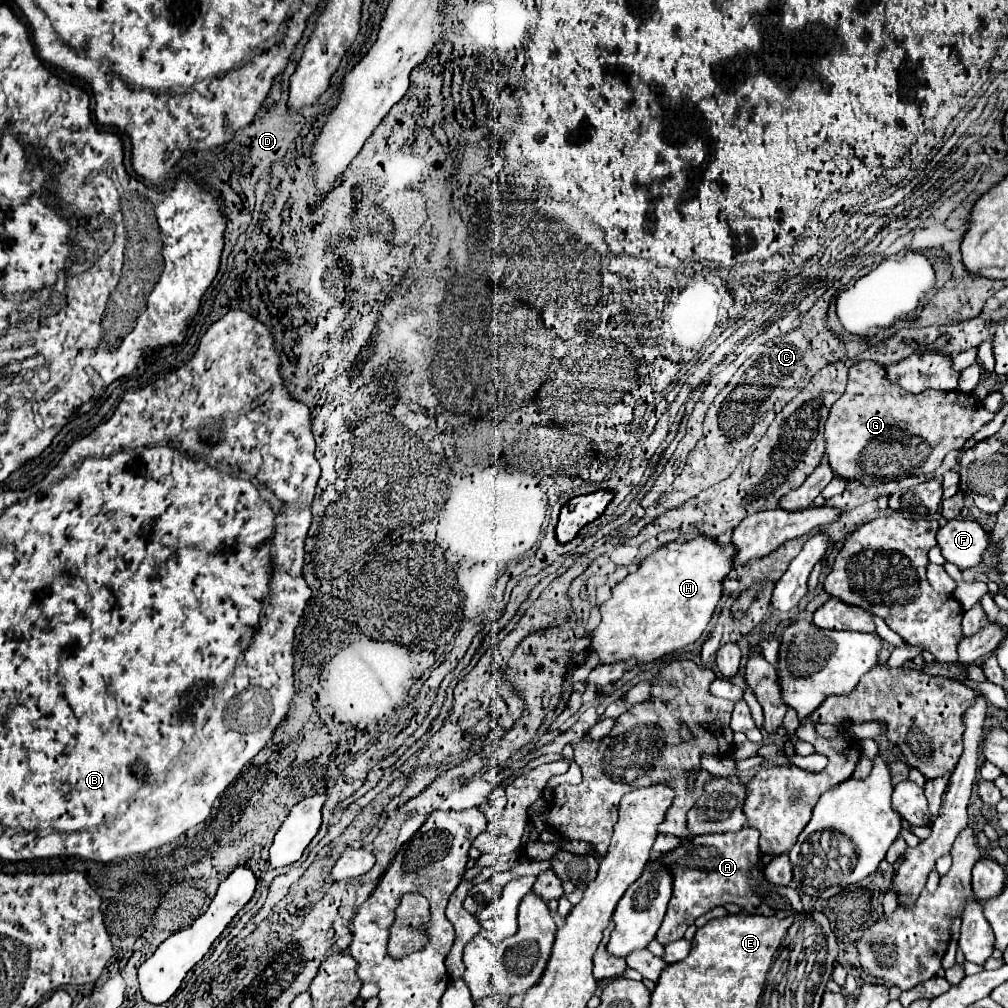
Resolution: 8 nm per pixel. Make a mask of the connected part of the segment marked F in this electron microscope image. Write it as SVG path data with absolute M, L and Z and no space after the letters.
M951 520L937 532L937 544L941 546L945 560L953 562L959 570L963 570L963 568L973 568L981 562L981 554L985 552L989 540L987 540L987 532L983 530L983 526L979 522L975 522L975 520Z

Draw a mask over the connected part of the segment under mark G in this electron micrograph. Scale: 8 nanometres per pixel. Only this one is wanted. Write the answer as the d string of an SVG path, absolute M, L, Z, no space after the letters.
M863 360L849 370L849 384L845 394L831 406L825 424L825 454L835 476L843 480L857 480L863 486L875 486L889 480L903 480L907 476L925 476L941 466L943 458L951 450L963 448L963 444L985 424L993 420L993 412L987 412L971 394L927 390L911 394L899 388L899 384L885 380L885 368Z

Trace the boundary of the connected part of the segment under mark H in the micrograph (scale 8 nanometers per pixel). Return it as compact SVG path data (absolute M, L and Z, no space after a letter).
M699 536L685 544L671 542L657 550L655 554L647 556L643 564L637 568L637 572L629 574L625 580L613 586L611 598L599 604L601 624L591 632L589 652L599 656L599 664L615 664L629 660L635 660L637 664L647 664L673 650L697 642L721 598L721 582L733 568L731 562L733 554L735 554L733 546L721 548L715 540Z

